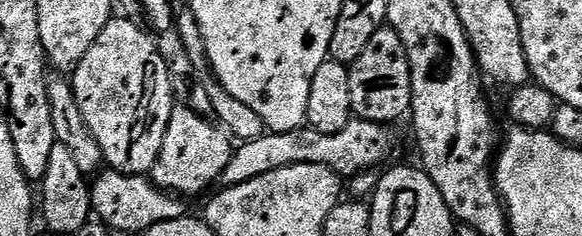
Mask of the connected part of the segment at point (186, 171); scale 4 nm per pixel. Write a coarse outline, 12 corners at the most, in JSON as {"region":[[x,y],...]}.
{"region":[[175,104],[152,170],[159,189],[202,193],[230,162],[231,138]]}

